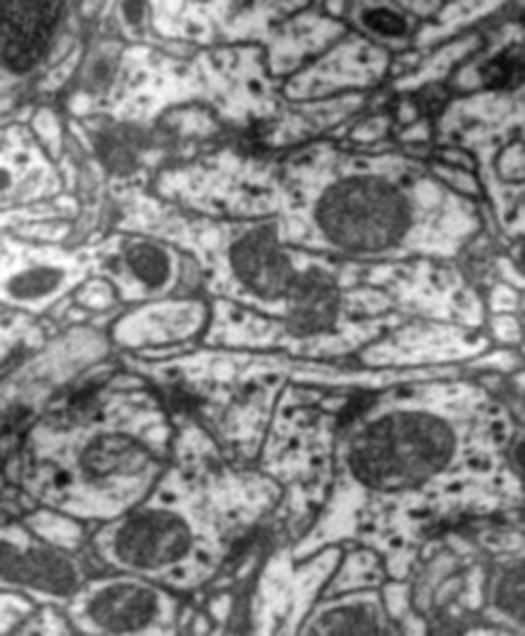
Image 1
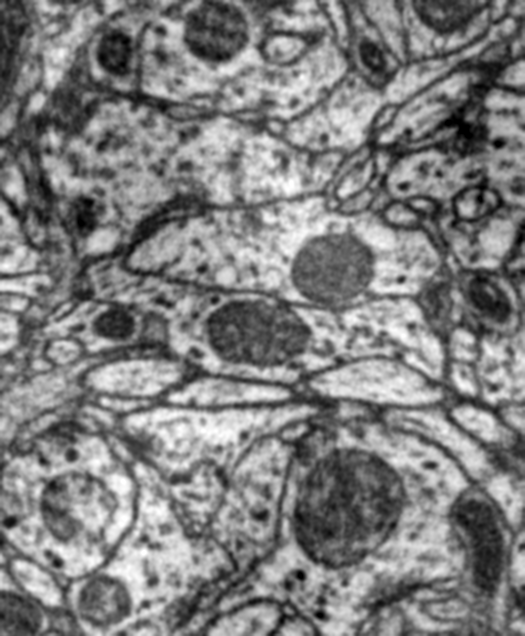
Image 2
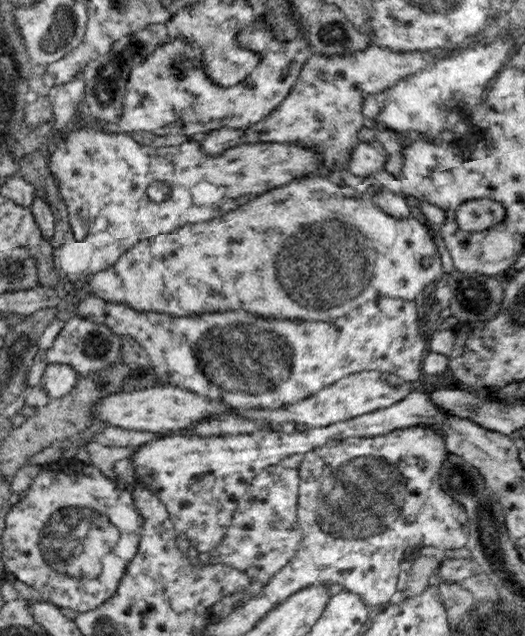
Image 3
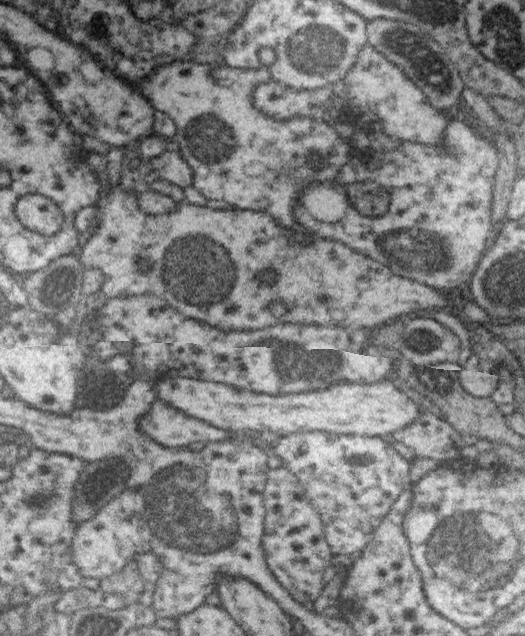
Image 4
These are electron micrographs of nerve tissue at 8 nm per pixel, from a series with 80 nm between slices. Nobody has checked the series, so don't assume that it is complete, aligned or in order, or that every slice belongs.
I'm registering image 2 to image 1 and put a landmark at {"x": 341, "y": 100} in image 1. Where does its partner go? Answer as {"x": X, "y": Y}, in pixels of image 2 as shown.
{"x": 332, "y": 154}

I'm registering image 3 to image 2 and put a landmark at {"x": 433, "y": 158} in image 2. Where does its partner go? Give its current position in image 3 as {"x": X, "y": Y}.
{"x": 446, "y": 154}

